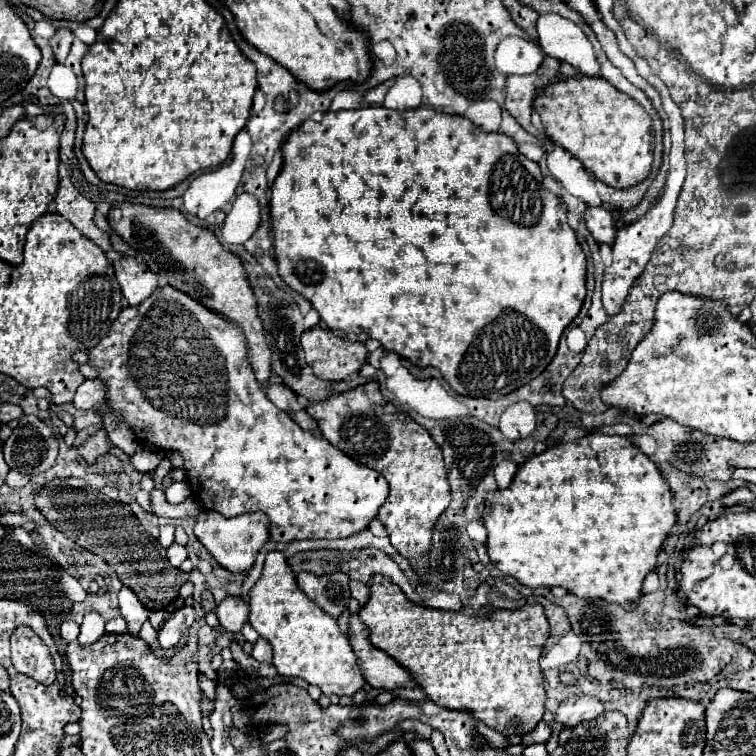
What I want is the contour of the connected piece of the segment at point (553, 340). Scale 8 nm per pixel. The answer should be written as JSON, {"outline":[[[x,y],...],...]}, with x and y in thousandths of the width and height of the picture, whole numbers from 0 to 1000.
{"outline":[[[479,140],[479,143],[471,143],[471,146],[431,148],[423,161],[405,159],[402,164],[397,164],[378,183],[378,188],[373,190],[373,212],[376,212],[373,214],[373,222],[370,222],[365,238],[357,246],[357,251],[360,251],[360,259],[357,259],[357,286],[360,286],[360,312],[362,312],[360,320],[362,320],[362,341],[365,341],[365,349],[368,349],[368,362],[370,362],[370,368],[386,384],[392,384],[394,389],[399,389],[413,402],[413,407],[423,415],[423,421],[429,423],[429,429],[437,437],[450,437],[455,442],[487,442],[489,447],[500,450],[508,463],[524,466],[532,474],[540,474],[550,484],[574,484],[574,487],[579,487],[585,492],[587,503],[598,511],[598,516],[603,521],[627,524],[627,526],[640,524],[640,526],[659,529],[661,524],[675,521],[677,516],[698,508],[704,500],[709,500],[712,495],[720,492],[720,487],[725,484],[725,479],[735,468],[738,450],[741,450],[746,434],[757,426],[757,421],[770,407],[770,399],[772,399],[772,392],[775,392],[775,341],[772,341],[772,333],[770,333],[770,328],[767,328],[767,323],[762,317],[759,304],[751,299],[749,278],[743,275],[741,262],[733,259],[730,254],[725,254],[717,246],[717,228],[714,228],[712,217],[704,214],[704,212],[698,212],[693,204],[688,204],[683,188],[675,180],[669,180],[664,175],[638,175],[630,164],[624,164],[614,153],[582,151],[582,148],[577,148],[571,143],[563,143],[563,140],[556,140],[556,143],[548,143],[548,146],[516,146],[516,143],[508,143],[508,140]]]}

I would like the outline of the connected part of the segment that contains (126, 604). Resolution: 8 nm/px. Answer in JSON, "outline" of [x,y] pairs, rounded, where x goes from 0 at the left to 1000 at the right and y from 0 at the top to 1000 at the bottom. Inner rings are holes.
{"outline":[[[165,775],[156,784],[156,796],[161,815],[169,823],[169,836],[180,839],[185,833],[185,828],[196,820],[198,807],[193,807],[193,802],[177,788],[177,783]]]}

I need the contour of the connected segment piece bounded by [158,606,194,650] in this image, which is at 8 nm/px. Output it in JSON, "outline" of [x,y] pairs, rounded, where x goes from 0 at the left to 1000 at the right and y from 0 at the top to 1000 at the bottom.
{"outline":[[[243,802],[241,807],[228,810],[228,815],[214,825],[214,831],[209,836],[212,854],[217,860],[230,857],[238,849],[238,844],[249,836],[249,831],[254,828],[254,823],[257,823],[257,804]]]}

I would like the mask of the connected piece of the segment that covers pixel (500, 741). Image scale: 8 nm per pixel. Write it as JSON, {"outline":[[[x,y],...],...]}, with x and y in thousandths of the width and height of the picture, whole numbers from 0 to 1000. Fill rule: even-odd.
{"outline":[[[631,952],[630,962],[634,970],[646,978],[651,988],[667,991],[673,985],[672,976],[669,974],[644,962],[636,954]]]}

